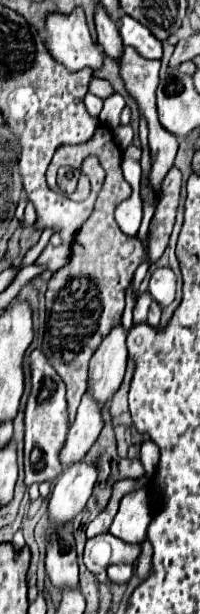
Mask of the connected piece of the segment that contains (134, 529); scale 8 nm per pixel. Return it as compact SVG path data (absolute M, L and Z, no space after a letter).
M149 489L127 493L121 499L119 511L113 519L109 533L113 533L115 537L121 537L127 543L141 543L145 539L151 515L153 515L153 509L151 509Z

